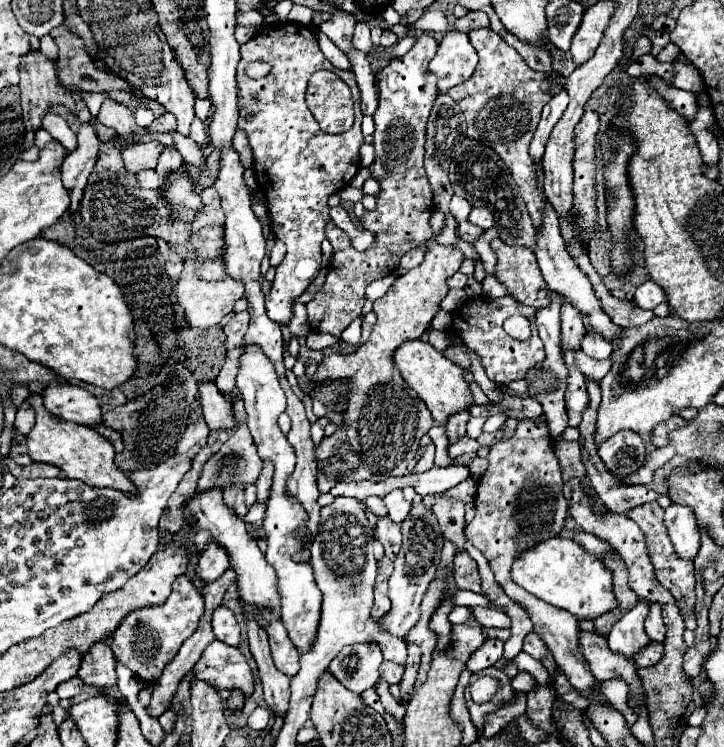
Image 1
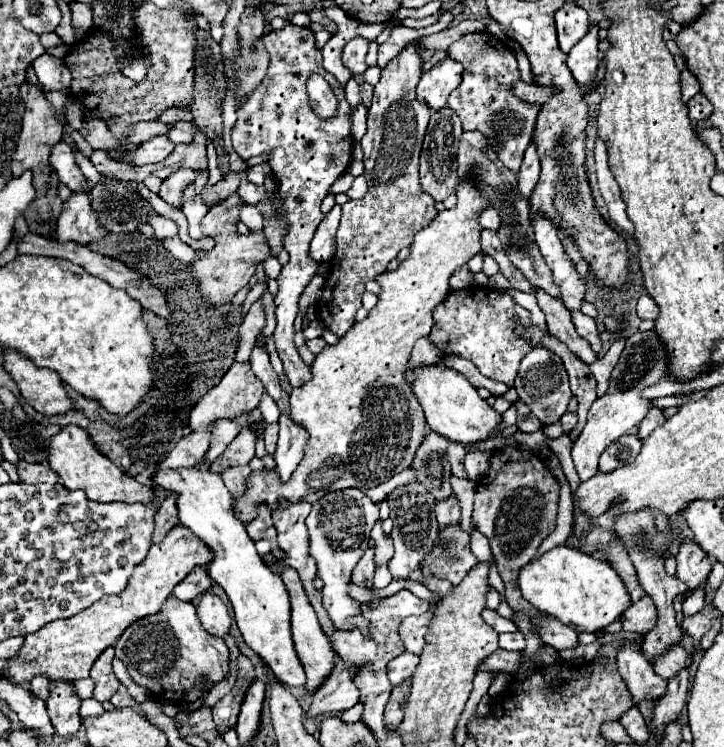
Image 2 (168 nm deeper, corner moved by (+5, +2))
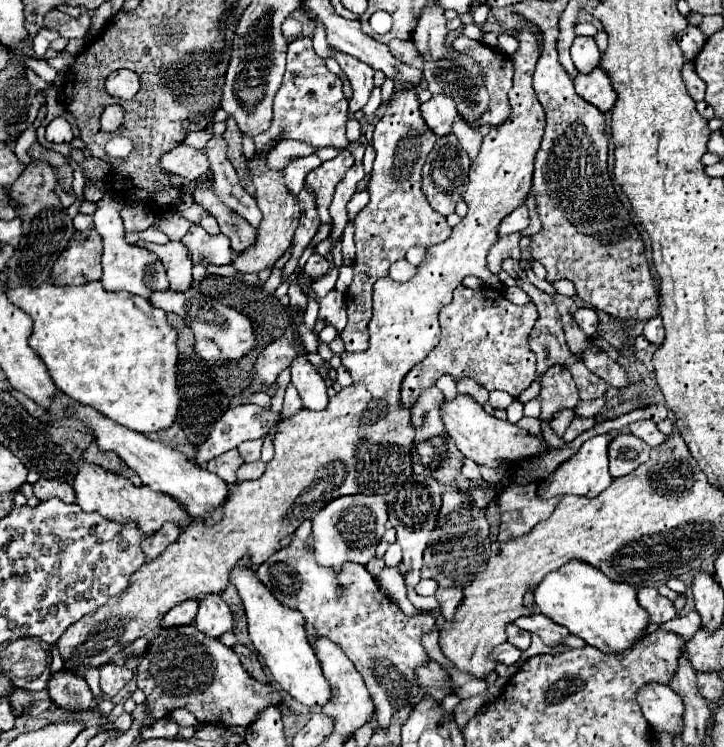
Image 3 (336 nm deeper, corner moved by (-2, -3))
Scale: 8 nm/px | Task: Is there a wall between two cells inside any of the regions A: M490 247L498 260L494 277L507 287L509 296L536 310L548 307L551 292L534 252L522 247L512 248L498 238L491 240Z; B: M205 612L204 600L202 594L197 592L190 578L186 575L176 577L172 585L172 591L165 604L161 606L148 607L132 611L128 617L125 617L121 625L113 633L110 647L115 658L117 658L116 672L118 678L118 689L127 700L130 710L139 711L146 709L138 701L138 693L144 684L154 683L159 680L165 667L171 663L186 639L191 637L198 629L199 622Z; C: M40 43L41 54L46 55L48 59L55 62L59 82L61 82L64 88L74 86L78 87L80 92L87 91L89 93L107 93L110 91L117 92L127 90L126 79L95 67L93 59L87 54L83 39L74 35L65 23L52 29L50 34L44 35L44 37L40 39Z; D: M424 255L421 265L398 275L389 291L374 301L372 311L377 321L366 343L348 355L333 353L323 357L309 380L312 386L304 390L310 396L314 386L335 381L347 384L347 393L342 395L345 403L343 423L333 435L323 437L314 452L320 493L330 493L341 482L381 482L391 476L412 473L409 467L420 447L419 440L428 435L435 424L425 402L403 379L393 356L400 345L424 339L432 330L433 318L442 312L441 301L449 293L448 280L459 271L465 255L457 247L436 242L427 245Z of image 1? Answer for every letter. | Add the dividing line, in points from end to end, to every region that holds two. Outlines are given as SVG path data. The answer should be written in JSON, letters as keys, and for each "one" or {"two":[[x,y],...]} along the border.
{"A":"one","B":{"two":[[118,662],[124,664],[144,683]]},"C":{"two":[[50,34],[57,47],[57,59],[55,62]]},"D":"one"}

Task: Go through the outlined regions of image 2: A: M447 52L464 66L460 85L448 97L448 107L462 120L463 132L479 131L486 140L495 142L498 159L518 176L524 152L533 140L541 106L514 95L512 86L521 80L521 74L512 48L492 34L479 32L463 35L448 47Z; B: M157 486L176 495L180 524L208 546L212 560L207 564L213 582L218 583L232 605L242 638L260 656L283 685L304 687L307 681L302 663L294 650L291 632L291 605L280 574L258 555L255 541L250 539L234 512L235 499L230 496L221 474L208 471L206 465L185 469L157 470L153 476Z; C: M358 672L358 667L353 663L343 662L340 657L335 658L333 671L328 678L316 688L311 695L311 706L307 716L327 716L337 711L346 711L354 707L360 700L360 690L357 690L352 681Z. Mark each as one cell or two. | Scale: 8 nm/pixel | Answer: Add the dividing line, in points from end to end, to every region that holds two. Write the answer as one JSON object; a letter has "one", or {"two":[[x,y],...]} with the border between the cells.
{"A":"one","B":"one","C":"one"}

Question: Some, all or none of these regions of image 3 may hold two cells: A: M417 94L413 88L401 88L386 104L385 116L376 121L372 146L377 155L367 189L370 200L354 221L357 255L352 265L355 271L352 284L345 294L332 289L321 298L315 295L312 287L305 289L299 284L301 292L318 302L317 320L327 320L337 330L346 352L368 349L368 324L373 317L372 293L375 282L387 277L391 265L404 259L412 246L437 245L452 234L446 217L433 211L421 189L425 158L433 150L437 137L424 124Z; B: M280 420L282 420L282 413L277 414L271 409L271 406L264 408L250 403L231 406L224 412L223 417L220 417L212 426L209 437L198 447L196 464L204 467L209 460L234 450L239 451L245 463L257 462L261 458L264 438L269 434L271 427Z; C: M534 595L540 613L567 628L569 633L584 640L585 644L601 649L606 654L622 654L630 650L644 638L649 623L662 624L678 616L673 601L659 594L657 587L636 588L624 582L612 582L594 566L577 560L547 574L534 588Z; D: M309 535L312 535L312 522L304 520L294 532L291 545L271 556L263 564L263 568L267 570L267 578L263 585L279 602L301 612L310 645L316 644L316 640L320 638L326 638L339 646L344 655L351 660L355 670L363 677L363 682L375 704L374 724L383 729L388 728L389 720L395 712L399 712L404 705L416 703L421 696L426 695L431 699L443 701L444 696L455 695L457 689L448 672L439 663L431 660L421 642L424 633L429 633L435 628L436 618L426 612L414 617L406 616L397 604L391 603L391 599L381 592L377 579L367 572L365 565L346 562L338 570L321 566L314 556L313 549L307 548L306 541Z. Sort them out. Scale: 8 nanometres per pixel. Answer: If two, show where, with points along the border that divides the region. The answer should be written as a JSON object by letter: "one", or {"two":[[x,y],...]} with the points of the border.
{"A":{"two":[[345,294],[347,320],[340,334]]},"B":{"two":[[263,439],[243,441],[236,449]]},"C":{"two":[[636,588],[636,600],[647,613],[650,622]]},"D":{"two":[[432,661],[419,666],[415,670],[415,678],[421,695]]}}

